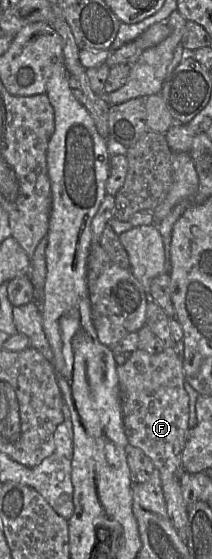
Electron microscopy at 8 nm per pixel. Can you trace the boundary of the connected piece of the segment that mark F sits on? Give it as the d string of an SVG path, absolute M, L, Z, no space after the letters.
M136 349L128 361L117 366L123 424L128 444L141 449L160 473L168 516L186 542L188 507L182 497L180 471L186 435L190 429L189 395L184 388L185 374L181 355L176 349L149 354Z

